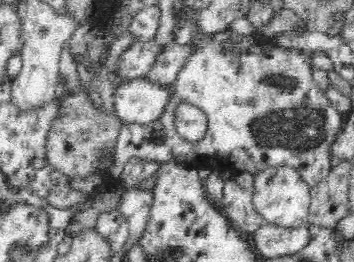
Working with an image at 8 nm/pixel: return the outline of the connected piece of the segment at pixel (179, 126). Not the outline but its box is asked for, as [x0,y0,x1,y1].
[175,103,208,143]

